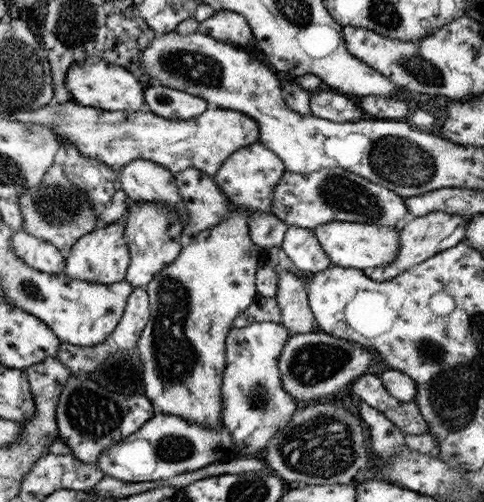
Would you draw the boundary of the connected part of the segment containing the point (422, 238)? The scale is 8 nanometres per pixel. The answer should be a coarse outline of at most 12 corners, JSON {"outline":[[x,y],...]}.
{"outline":[[430,212],[400,228],[396,257],[362,273],[392,280],[460,243],[468,217]]}

